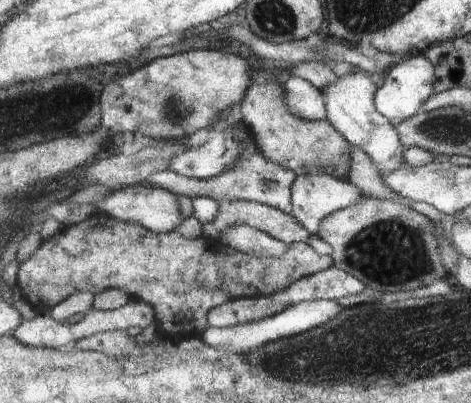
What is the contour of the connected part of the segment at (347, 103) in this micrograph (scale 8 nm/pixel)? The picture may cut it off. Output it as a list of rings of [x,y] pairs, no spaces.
[[[355,70],[338,77],[334,84],[324,88],[324,98],[328,112],[328,120],[350,145],[361,148],[371,159],[373,166],[380,173],[398,170],[405,162],[405,148],[400,142],[398,132],[392,122],[376,110],[375,95],[379,89],[366,72]]]

